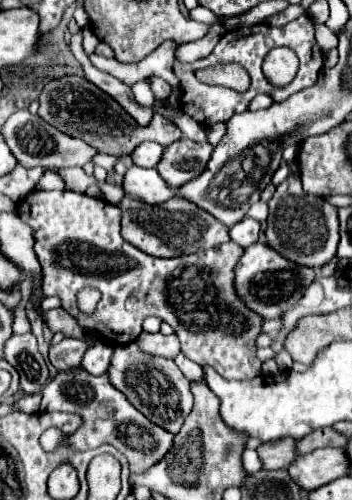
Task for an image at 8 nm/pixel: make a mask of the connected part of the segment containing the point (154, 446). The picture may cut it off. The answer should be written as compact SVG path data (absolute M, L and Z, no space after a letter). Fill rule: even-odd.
M74 366L66 372L58 372L42 390L42 412L61 411L61 412L78 412L86 424L82 424L82 428L78 428L74 434L64 436L58 428L50 428L40 436L40 444L44 448L44 452L54 452L60 446L70 446L72 450L90 450L90 448L98 448L100 444L108 442L112 446L116 446L130 462L130 472L146 472L152 464L156 464L168 450L172 444L172 434L166 432L164 428L156 426L150 422L142 412L138 412L128 398L118 392L108 374L102 376L94 376L90 372L86 372L82 366ZM146 418L146 420L144 420ZM142 420L144 420L144 436L146 431L150 434L150 448L146 448L144 444L144 436L142 436Z

